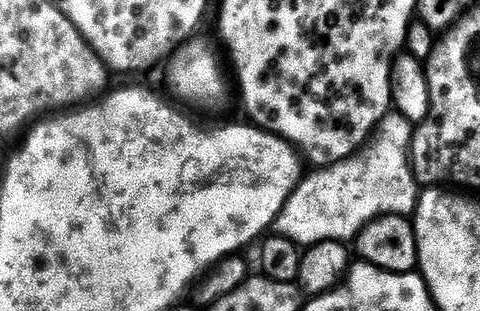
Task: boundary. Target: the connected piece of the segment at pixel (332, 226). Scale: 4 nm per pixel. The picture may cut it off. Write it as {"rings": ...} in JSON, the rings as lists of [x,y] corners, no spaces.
{"rings":[[[396,110],[390,111],[381,121],[375,139],[360,154],[340,160],[330,168],[310,171],[310,176],[308,173],[297,185],[277,216],[276,235],[286,236],[302,246],[328,240],[349,242],[380,215],[416,213],[419,181],[411,159],[414,131],[415,126],[406,116]]]}

